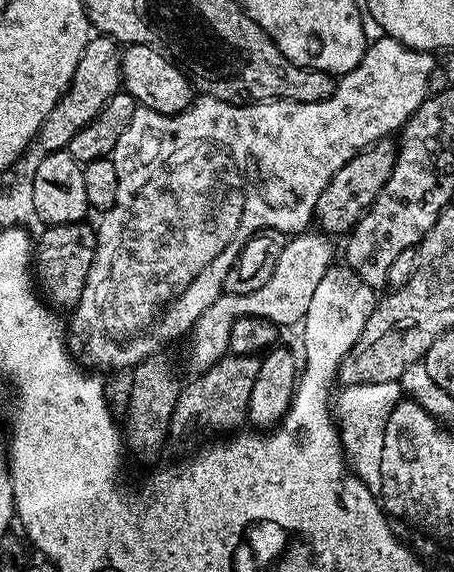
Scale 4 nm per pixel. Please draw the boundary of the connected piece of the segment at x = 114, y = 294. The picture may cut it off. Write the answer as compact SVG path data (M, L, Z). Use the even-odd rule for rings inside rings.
M381 35L380 39L373 40L369 43L362 62L354 70L343 73L339 77L338 83L336 85L336 92L332 97L326 98L325 101L318 102L300 102L292 101L288 99L272 99L264 100L260 103L251 104L231 104L230 102L220 101L216 97L210 95L200 94L193 99L192 103L189 104L188 109L184 112L179 112L173 116L167 116L166 114L158 114L154 110L149 108L137 107L134 118L130 118L130 122L126 126L126 130L122 130L122 138L118 138L118 142L114 146L112 155L110 159L114 162L114 174L118 174L118 194L116 195L116 201L112 204L112 207L107 209L103 213L104 216L98 223L96 228L96 253L94 254L94 262L90 266L90 274L86 274L86 286L82 290L82 298L77 302L75 308L71 309L70 316L72 316L72 328L70 324L70 331L66 336L66 343L73 356L76 357L77 361L81 365L91 366L93 369L96 368L125 368L125 370L131 370L136 367L137 364L143 362L147 356L154 355L155 352L161 351L171 340L176 340L180 335L191 333L192 327L196 325L196 319L200 317L218 299L219 296L224 292L224 279L229 270L232 269L232 265L236 263L236 260L240 256L241 250L244 249L244 244L251 236L255 236L257 232L266 229L273 228L279 232L285 234L299 234L309 227L313 223L314 213L316 211L316 203L318 198L322 194L322 190L326 190L326 186L330 182L330 178L334 178L334 174L338 174L338 170L342 170L342 166L346 166L346 162L350 162L350 158L354 158L362 149L368 148L374 142L385 139L386 132L380 129L380 120L397 120L397 122L403 122L409 120L412 115L418 110L418 106L422 106L425 102L426 97L429 95L427 78L430 76L430 72L434 70L438 64L437 58L435 59L433 53L428 50L421 50L419 48L408 48L401 42L401 40L393 40L392 37Z

